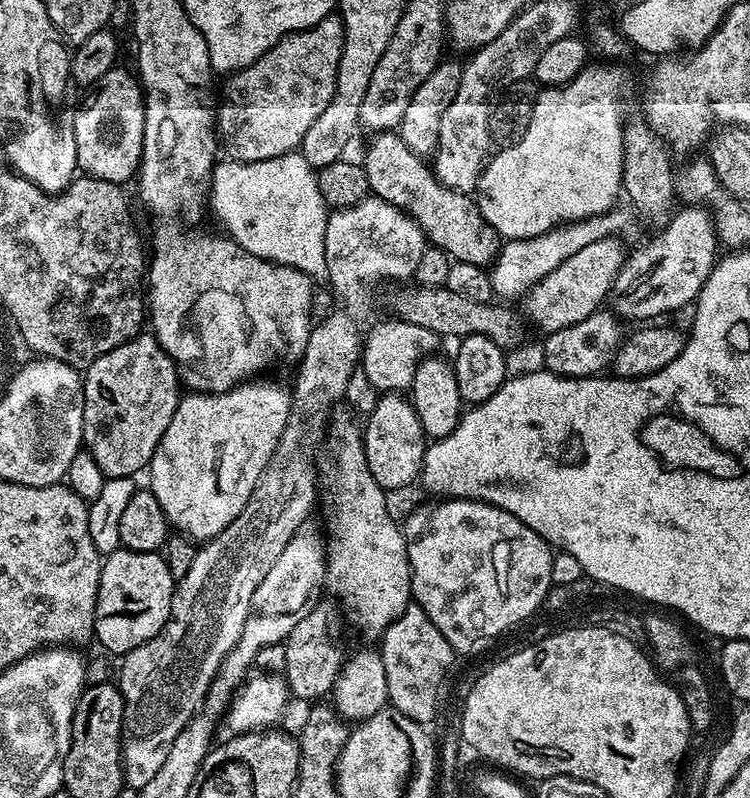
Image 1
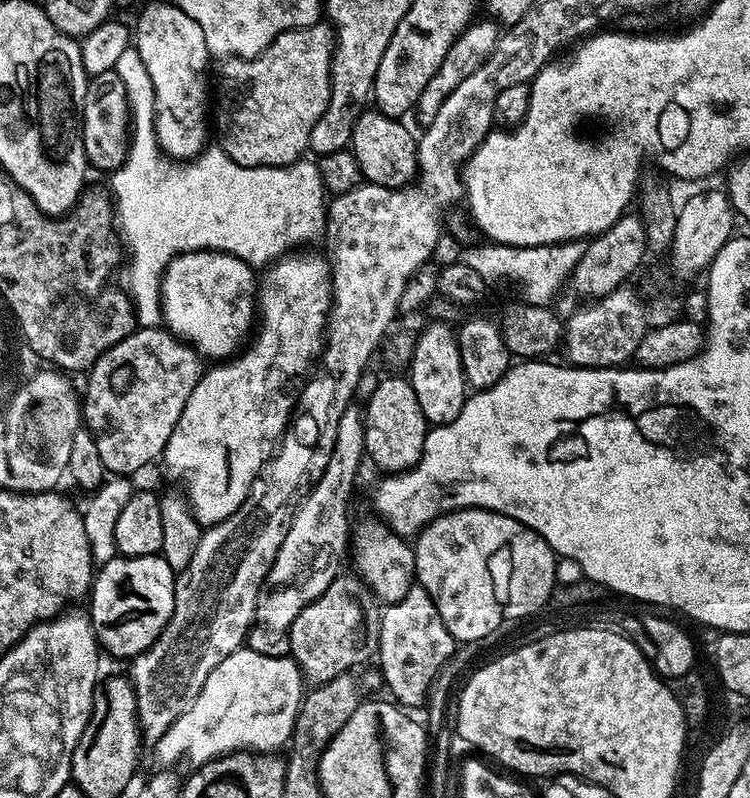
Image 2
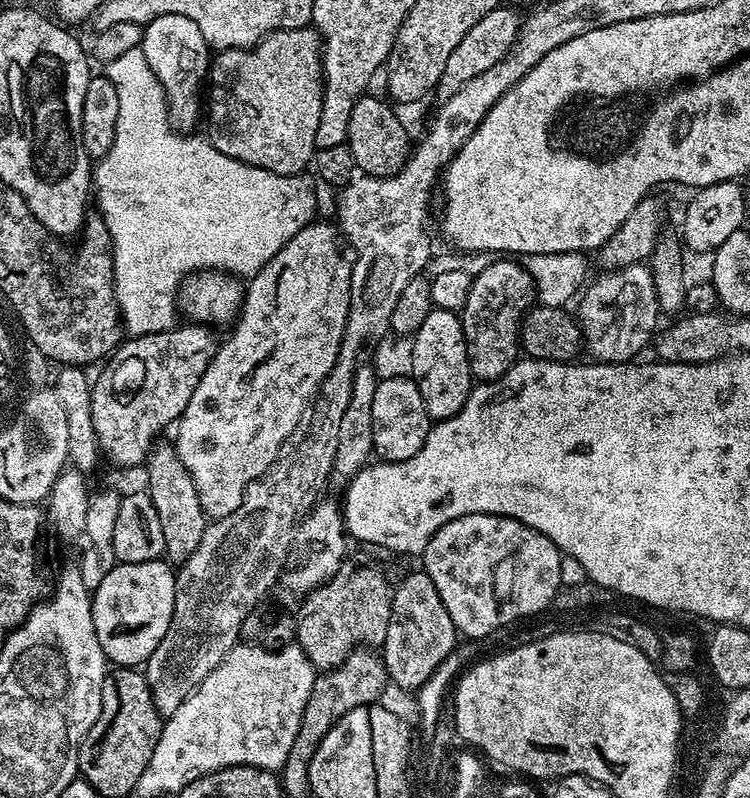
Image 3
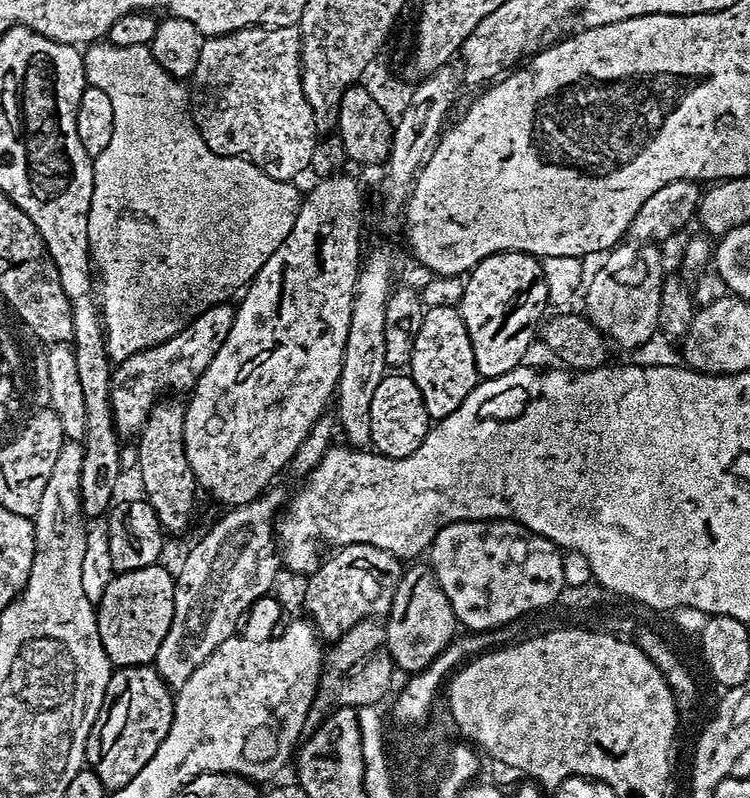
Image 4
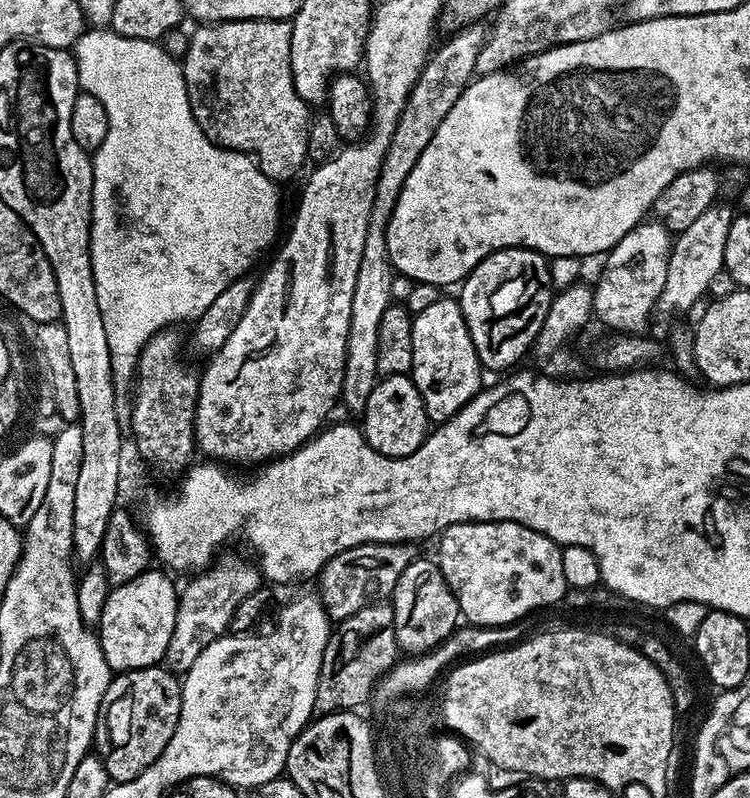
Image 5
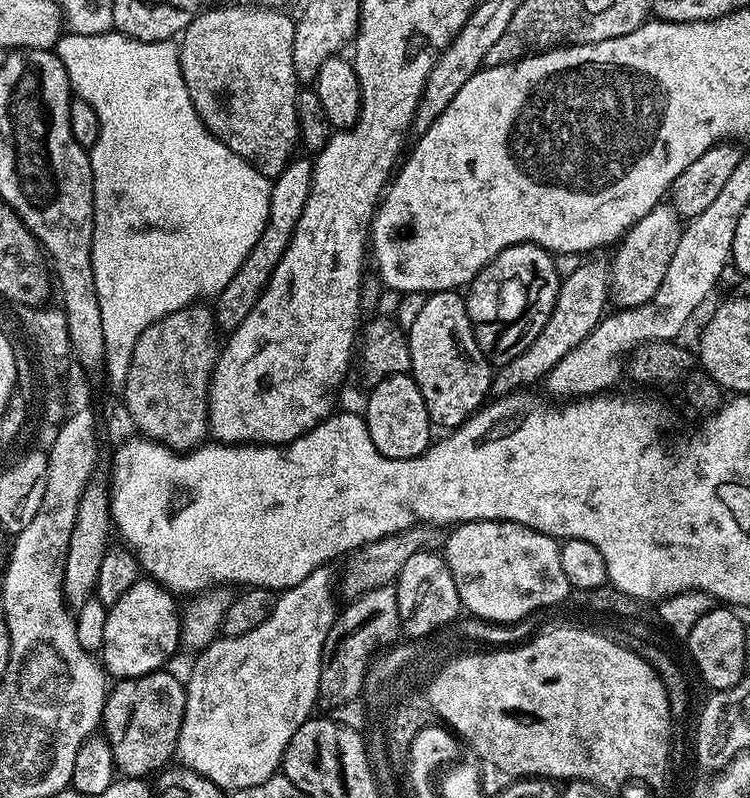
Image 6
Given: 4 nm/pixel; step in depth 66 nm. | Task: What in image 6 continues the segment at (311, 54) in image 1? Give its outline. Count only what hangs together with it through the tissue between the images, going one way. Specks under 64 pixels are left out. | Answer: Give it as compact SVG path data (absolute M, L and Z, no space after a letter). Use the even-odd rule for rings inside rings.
M232 4L229 8L201 11L178 40L182 78L200 120L234 154L249 160L269 178L282 174L288 161L293 159L295 152L292 151L298 148L300 139L300 123L296 117L295 33L296 20L276 8L243 8Z

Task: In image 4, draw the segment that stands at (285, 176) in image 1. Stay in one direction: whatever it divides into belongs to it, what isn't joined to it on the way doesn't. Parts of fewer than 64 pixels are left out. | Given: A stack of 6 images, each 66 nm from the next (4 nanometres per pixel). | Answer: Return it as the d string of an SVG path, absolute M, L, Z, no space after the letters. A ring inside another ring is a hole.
M97 42L87 45L83 49L84 79L89 85L105 92L114 105L114 134L106 150L94 158L92 169L94 170L94 194L90 202L90 218L88 219L88 246L90 255L98 273L98 307L102 313L104 326L104 344L108 347L108 359L113 365L122 363L130 354L136 354L146 350L150 346L160 344L164 340L174 338L174 334L181 332L191 320L200 312L211 308L229 299L228 295L237 288L243 289L252 283L252 279L262 270L266 258L286 242L286 234L294 226L298 218L302 192L291 180L279 180L270 178L256 164L250 163L242 156L219 156L206 146L202 134L192 122L190 100L177 77L172 76L154 58L151 47L146 44L138 46L114 46L107 42Z

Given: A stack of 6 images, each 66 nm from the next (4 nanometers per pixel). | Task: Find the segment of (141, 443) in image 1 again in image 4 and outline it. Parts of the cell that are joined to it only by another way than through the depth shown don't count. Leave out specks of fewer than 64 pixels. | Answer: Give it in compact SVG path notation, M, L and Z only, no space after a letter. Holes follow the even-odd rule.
M228 302L213 304L211 308L200 312L174 338L164 340L160 344L150 346L136 354L130 354L122 363L112 369L112 417L116 423L117 433L121 437L135 437L140 427L146 422L152 405L157 399L169 393L191 393L196 387L198 378L214 362L214 354L222 350L222 342L226 342L226 334L230 334L230 326L236 321L236 308Z

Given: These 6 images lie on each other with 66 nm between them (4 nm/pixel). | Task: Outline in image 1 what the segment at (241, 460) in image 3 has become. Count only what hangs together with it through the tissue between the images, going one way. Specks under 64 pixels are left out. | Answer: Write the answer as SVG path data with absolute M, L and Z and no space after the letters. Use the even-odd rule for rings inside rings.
M260 382L238 384L228 392L185 395L174 410L174 418L170 418L170 426L166 426L166 434L162 434L162 442L158 442L152 455L152 462L146 469L146 477L148 476L149 482L152 483L149 484L150 490L154 498L158 498L158 506L162 506L169 525L179 535L187 536L193 542L207 542L214 539L218 534L222 534L222 530L226 530L226 526L230 526L230 522L234 522L234 518L238 518L238 514L242 514L242 506L250 502L250 494L254 494L254 486L260 481L260 475L270 467L276 455L276 447L280 445L280 435L284 433L284 428L288 425L288 414L292 406L291 391L287 387L279 388L276 384L256 383Z

